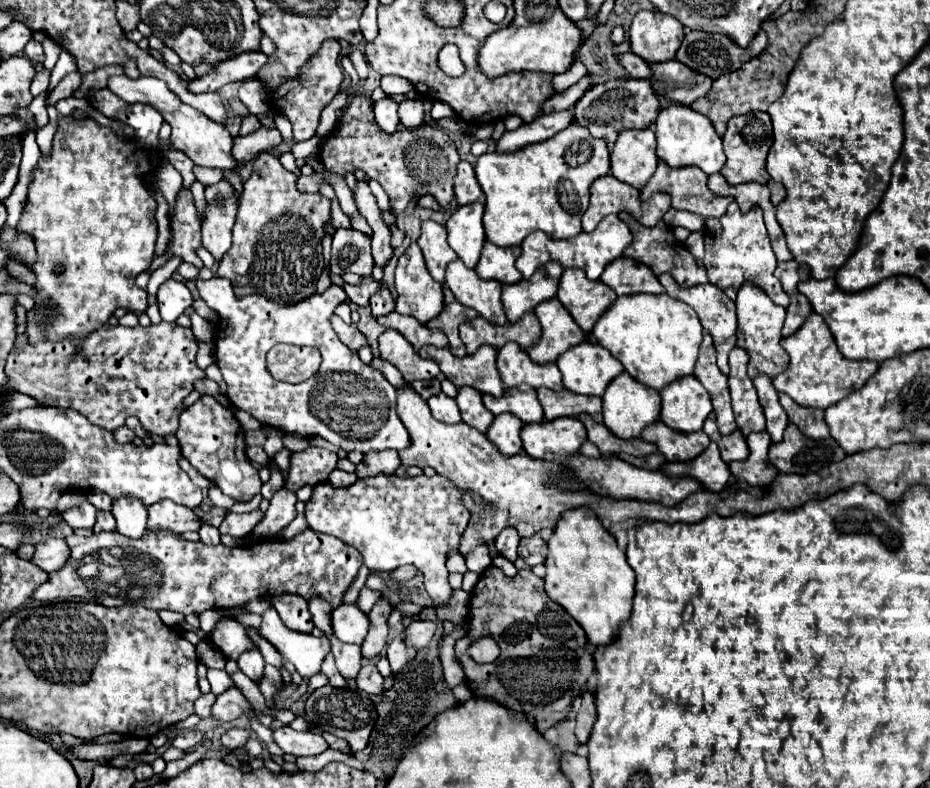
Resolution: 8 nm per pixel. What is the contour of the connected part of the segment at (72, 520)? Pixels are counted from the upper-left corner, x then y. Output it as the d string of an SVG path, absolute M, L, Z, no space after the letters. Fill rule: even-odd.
M83 502L77 508L69 508L65 512L61 512L61 516L65 518L65 522L71 528L91 528L95 524L95 506L91 502Z

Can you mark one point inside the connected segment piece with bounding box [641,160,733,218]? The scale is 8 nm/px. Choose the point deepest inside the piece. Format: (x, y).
(687, 186)

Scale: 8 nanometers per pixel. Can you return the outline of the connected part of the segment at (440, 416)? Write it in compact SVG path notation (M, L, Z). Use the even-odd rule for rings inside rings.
M443 392L431 396L427 402L429 402L429 408L431 408L431 414L437 420L441 420L445 424L457 424L457 422L461 422L461 414L459 414L459 408L457 408L455 400L445 396Z

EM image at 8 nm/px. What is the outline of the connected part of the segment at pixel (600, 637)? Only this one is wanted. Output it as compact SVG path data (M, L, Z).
M591 508L563 512L547 546L547 596L561 604L583 626L591 644L611 644L619 634L619 624L629 618L635 594L635 572L627 564L625 552L619 550L615 538L605 530Z

